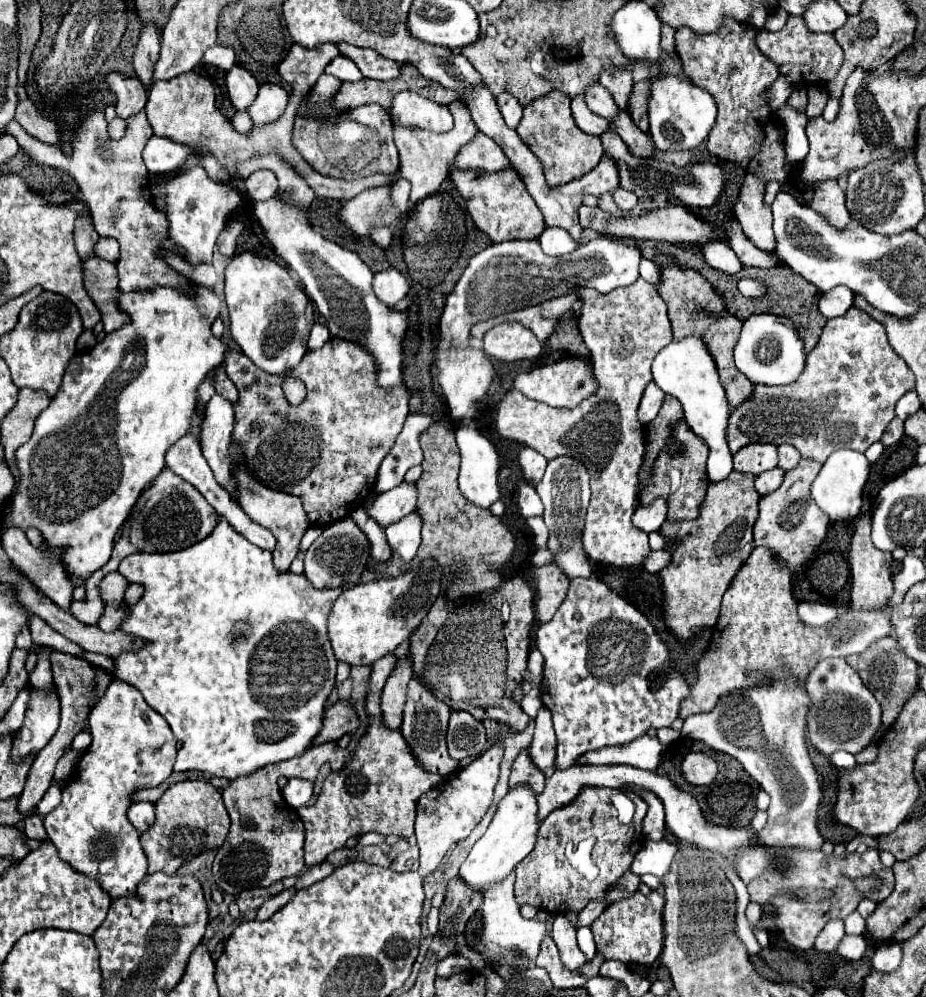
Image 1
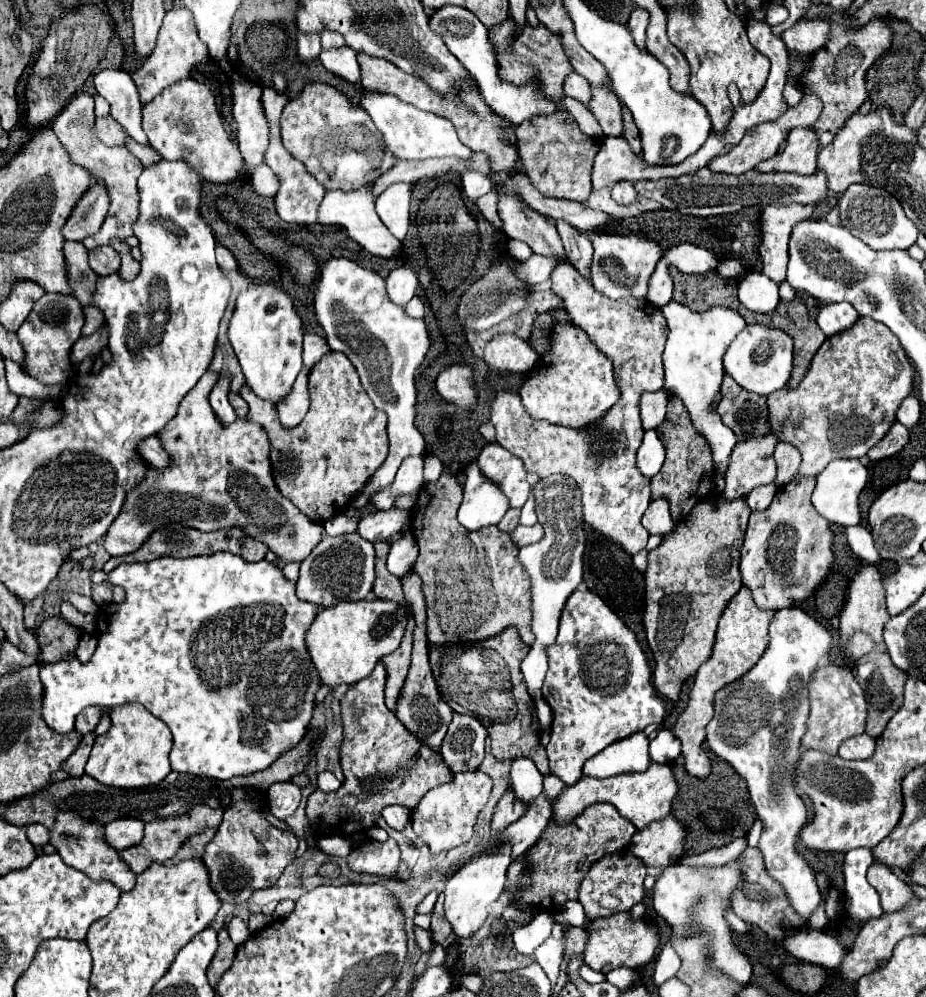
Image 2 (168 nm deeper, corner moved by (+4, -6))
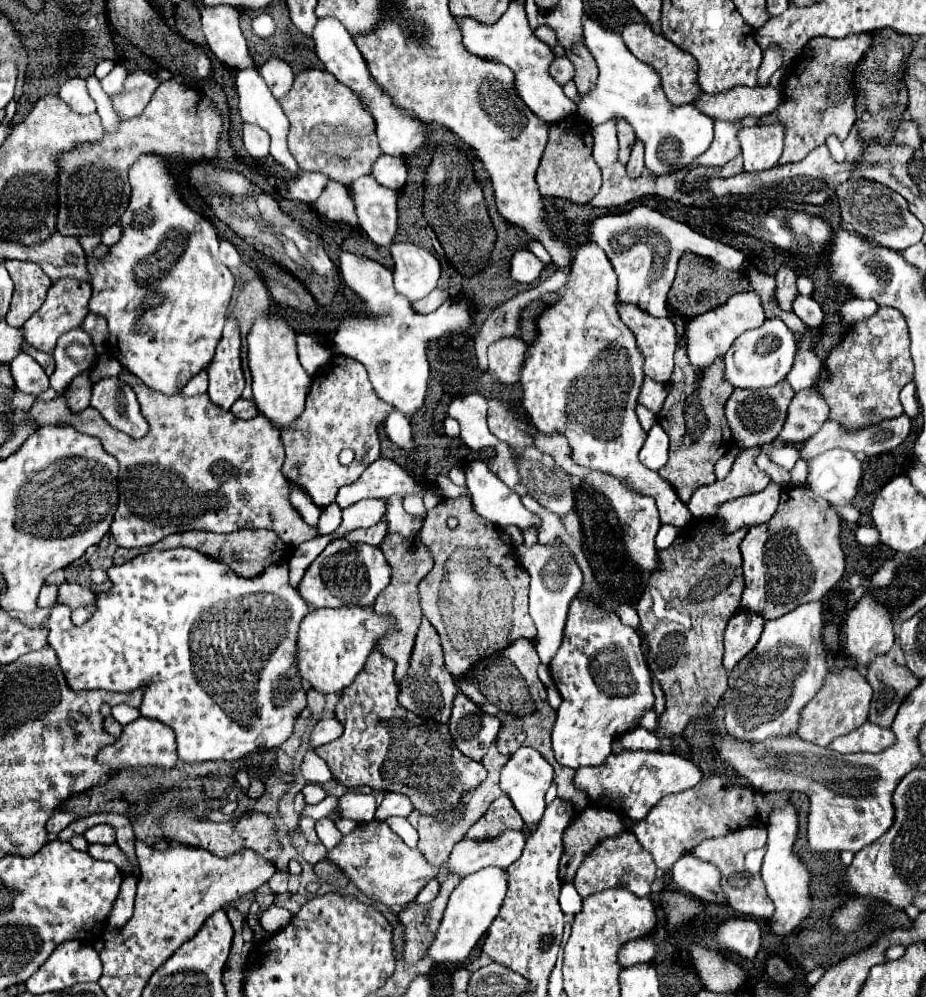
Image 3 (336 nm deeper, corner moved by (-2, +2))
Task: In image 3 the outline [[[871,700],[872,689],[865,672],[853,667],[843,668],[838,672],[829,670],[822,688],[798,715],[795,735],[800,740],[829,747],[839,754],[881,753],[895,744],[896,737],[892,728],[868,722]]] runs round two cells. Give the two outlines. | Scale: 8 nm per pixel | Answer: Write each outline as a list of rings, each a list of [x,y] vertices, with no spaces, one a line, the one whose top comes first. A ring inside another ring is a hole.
[[[853,667],[843,668],[838,672],[829,670],[822,688],[798,715],[795,735],[800,740],[806,740],[817,746],[829,747],[833,740],[850,734],[851,731],[868,721],[871,700],[872,689],[867,682],[865,672]]]
[[[865,722],[856,730],[833,740],[829,748],[839,754],[871,753],[878,754],[896,742],[892,728],[884,728]]]

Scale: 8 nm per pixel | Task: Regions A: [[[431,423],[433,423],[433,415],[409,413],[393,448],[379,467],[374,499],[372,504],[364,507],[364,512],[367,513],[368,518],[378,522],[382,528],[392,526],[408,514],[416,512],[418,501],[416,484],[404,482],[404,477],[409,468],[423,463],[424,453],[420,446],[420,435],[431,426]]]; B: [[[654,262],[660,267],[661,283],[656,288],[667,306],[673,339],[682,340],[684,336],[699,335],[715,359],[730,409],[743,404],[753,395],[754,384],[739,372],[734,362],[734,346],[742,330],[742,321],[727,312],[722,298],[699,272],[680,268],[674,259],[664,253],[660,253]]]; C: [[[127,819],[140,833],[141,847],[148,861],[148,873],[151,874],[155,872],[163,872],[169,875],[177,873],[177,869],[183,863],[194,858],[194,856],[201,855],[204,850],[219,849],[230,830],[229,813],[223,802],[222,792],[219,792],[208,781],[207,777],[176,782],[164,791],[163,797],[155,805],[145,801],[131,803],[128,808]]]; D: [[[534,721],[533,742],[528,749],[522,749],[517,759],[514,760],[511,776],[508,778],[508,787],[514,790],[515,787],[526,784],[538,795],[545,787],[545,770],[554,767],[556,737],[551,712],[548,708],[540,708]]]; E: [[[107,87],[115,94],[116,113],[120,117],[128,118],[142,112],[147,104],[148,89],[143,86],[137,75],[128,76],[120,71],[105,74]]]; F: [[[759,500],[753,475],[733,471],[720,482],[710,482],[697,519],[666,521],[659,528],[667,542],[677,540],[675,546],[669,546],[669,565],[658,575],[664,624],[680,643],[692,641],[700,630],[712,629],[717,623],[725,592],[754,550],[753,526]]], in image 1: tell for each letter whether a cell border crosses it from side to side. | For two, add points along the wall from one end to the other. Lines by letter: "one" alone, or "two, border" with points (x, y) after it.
A: two, border (403, 482), (390, 489), (375, 493)
B: one
C: two, border (154, 805), (154, 822), (140, 833)
D: two, border (528, 749), (527, 753), (530, 761), (543, 772)
E: one
F: one

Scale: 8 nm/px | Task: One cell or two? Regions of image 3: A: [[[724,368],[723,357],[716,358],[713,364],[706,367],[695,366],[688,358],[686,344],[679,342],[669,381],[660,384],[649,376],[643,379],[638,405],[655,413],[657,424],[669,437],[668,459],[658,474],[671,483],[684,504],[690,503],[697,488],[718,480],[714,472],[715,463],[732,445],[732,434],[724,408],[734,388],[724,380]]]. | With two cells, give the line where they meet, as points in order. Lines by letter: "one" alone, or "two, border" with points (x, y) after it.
A: two, border (664, 384), (665, 399), (656, 415)

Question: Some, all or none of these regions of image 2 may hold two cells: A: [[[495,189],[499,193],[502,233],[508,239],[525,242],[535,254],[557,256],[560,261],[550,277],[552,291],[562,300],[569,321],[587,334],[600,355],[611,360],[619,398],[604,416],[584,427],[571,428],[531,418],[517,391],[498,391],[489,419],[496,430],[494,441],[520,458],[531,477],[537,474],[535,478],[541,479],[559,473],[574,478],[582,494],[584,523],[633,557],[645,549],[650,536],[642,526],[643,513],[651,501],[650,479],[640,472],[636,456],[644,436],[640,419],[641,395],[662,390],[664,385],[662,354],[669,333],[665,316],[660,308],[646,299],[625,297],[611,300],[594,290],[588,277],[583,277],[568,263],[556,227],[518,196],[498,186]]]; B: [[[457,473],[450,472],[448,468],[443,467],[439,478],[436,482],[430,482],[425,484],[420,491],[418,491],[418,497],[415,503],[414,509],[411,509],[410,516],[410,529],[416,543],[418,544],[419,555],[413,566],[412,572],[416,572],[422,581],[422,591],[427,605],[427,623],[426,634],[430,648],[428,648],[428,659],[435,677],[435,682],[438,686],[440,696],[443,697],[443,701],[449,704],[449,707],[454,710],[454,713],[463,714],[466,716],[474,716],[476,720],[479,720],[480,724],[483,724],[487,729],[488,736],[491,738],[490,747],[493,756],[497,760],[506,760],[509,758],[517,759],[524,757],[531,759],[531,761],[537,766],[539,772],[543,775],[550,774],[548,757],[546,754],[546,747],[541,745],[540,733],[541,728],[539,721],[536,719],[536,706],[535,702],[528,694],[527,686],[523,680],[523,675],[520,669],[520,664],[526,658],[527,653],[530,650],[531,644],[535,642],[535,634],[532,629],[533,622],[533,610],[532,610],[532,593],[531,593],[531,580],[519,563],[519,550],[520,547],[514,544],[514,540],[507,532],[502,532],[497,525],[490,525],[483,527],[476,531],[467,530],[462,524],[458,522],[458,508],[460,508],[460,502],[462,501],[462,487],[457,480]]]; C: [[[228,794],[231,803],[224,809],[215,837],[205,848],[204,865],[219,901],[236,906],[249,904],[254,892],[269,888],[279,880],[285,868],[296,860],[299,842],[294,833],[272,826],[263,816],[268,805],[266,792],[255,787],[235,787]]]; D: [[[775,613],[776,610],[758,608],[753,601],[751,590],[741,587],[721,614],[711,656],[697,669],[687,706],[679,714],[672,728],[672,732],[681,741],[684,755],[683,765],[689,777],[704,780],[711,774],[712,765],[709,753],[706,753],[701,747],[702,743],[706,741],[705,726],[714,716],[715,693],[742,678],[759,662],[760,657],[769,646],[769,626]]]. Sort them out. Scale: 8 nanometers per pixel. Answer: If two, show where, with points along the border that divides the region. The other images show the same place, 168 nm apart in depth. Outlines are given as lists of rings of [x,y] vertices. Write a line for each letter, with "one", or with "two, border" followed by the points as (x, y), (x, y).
A: one
B: two, border (430, 645), (457, 641), (477, 642), (498, 633), (507, 625), (512, 625), (529, 646)
C: one
D: one

